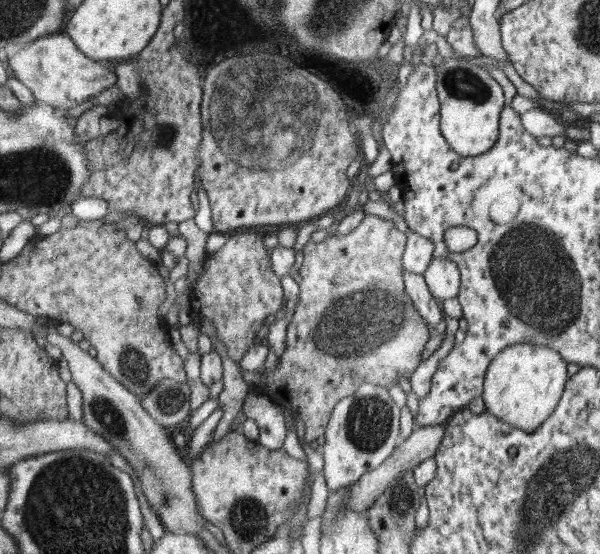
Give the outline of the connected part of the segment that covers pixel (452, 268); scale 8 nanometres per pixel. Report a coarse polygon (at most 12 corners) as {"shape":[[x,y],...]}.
{"shape":[[433,257],[423,277],[440,303],[459,294],[460,271]]}

